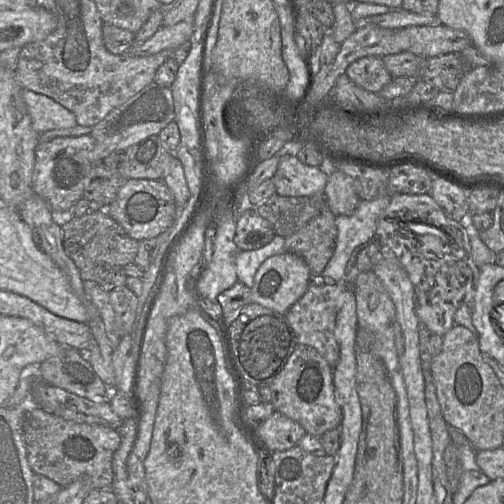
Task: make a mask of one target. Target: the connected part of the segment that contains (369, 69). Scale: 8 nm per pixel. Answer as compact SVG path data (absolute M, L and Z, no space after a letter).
M366 56L352 62L345 74L357 86L372 93L378 93L393 78L379 56Z

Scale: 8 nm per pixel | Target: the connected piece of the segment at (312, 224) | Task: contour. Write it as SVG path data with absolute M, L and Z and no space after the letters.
M329 208L285 239L286 252L301 256L312 274L320 274L334 254L337 239L336 216Z

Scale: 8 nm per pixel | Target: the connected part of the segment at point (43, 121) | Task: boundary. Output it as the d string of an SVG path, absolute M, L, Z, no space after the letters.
M23 89L22 96L31 117L32 127L36 132L43 133L78 125L74 113L52 98L29 89Z

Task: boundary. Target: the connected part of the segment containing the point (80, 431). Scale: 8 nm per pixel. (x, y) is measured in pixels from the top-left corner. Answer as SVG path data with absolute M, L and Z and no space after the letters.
M32 407L23 417L23 439L30 468L61 487L80 477L89 478L90 490L111 488L112 459L120 445L119 433L98 424L79 423L51 415L40 407Z

